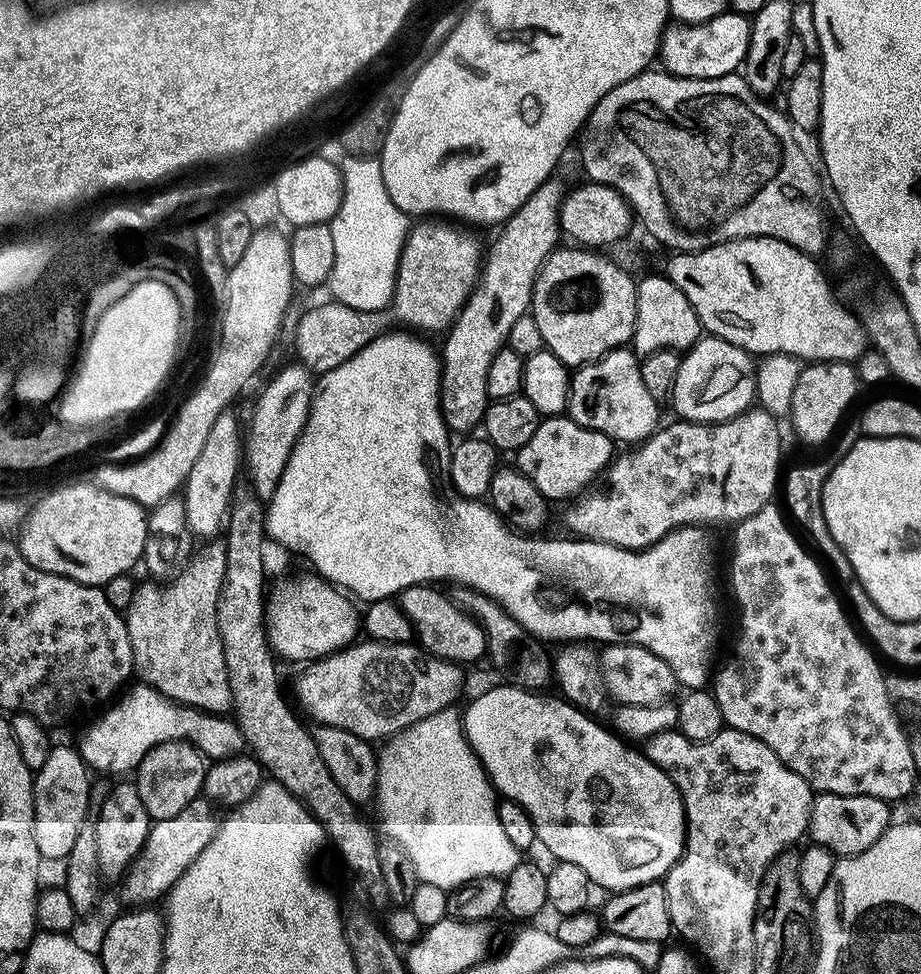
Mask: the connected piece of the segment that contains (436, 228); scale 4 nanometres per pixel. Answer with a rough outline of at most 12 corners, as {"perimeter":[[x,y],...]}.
{"perimeter":[[461,227],[409,229],[392,311],[403,327],[447,331],[484,252]]}

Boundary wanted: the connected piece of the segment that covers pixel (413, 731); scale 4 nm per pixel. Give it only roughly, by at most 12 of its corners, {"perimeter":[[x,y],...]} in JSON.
{"perimeter":[[459,715],[379,749],[374,809],[419,879],[507,877],[522,852]]}

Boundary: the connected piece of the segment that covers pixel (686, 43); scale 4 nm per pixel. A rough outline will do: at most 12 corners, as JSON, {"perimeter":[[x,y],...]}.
{"perimeter":[[725,10],[669,23],[658,64],[678,78],[722,78],[743,65],[752,21]]}

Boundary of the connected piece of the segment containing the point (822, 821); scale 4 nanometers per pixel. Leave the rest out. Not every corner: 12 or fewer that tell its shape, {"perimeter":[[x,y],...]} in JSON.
{"perimeter":[[819,793],[811,843],[862,854],[893,823],[889,801]]}

